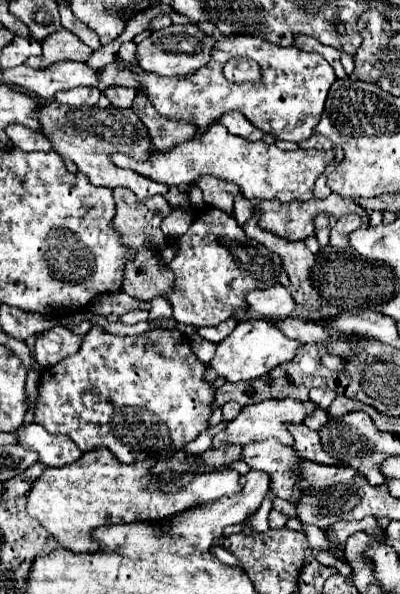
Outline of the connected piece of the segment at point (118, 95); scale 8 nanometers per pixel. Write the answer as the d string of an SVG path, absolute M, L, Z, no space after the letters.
M112 85L112 87L106 87L102 91L102 95L106 95L110 99L110 103L116 105L116 107L130 107L132 101L134 101L134 97L136 97L136 89Z

